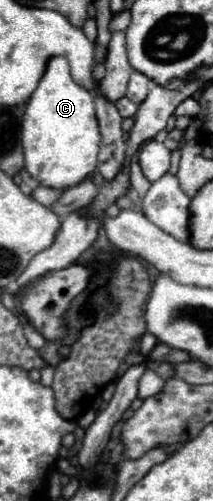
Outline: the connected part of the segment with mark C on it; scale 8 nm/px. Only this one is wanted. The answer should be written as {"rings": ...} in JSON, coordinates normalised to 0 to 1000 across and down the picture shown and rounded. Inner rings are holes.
{"rings":[[[239,114],[221,122],[211,146],[117,210],[99,281],[117,301],[117,337],[192,369],[315,377],[380,365],[446,341],[474,269],[446,234],[437,186],[333,158],[305,114]]]}

